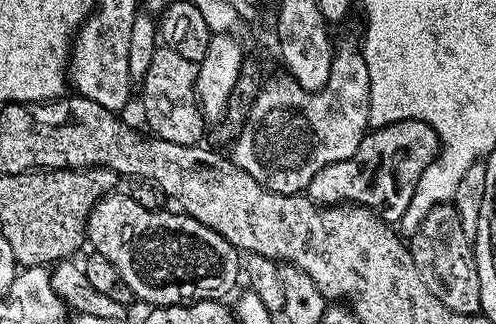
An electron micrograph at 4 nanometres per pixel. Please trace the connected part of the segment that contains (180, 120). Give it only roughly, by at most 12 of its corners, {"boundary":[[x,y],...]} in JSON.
{"boundary":[[158,48],[142,78],[153,137],[203,141],[196,63]]}

